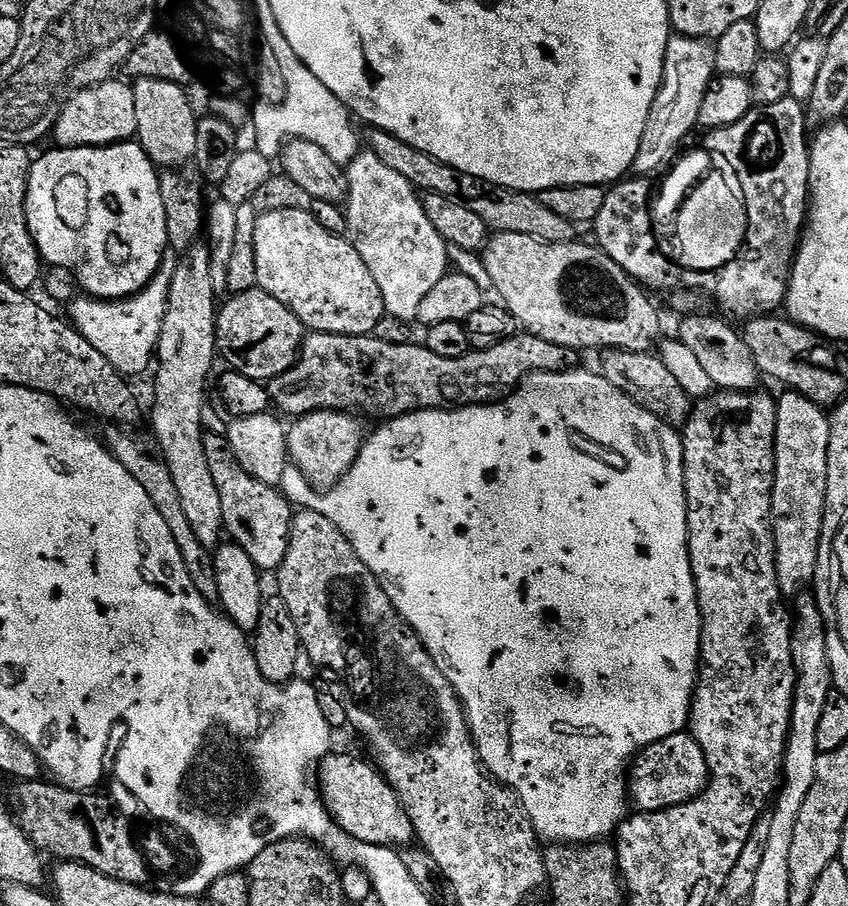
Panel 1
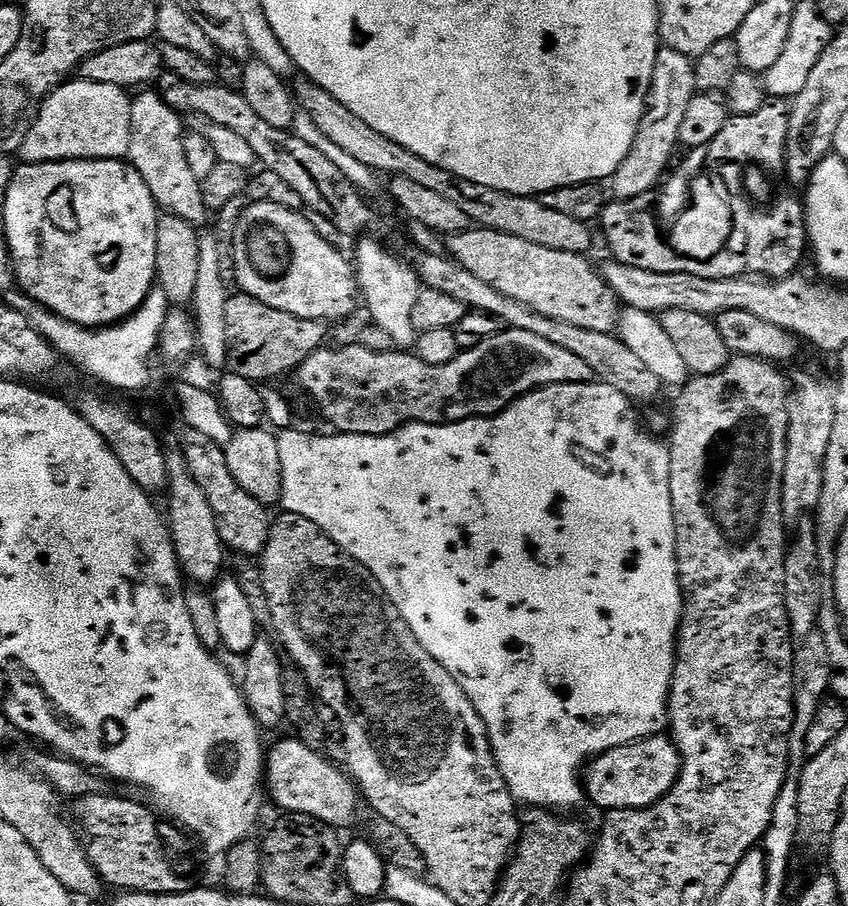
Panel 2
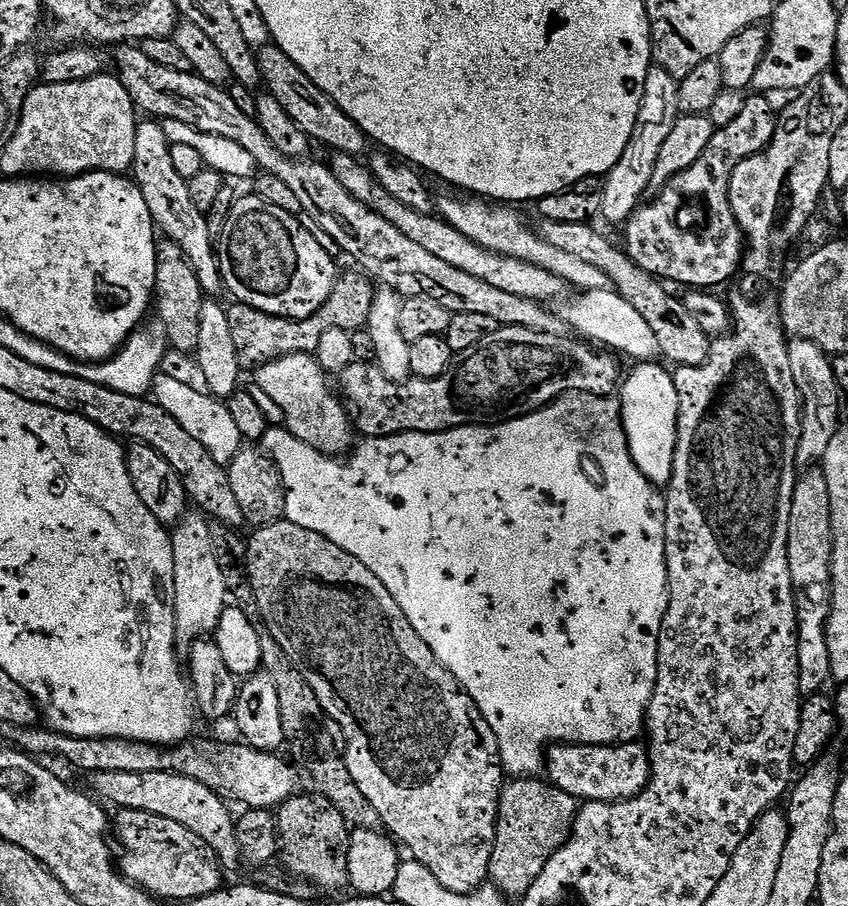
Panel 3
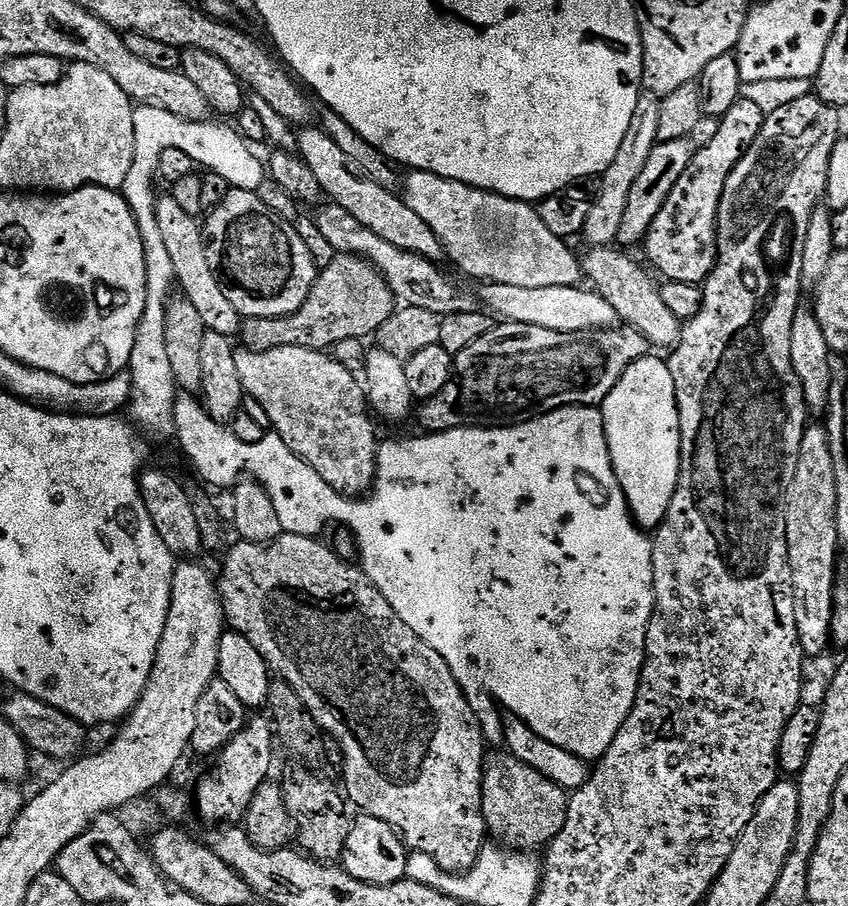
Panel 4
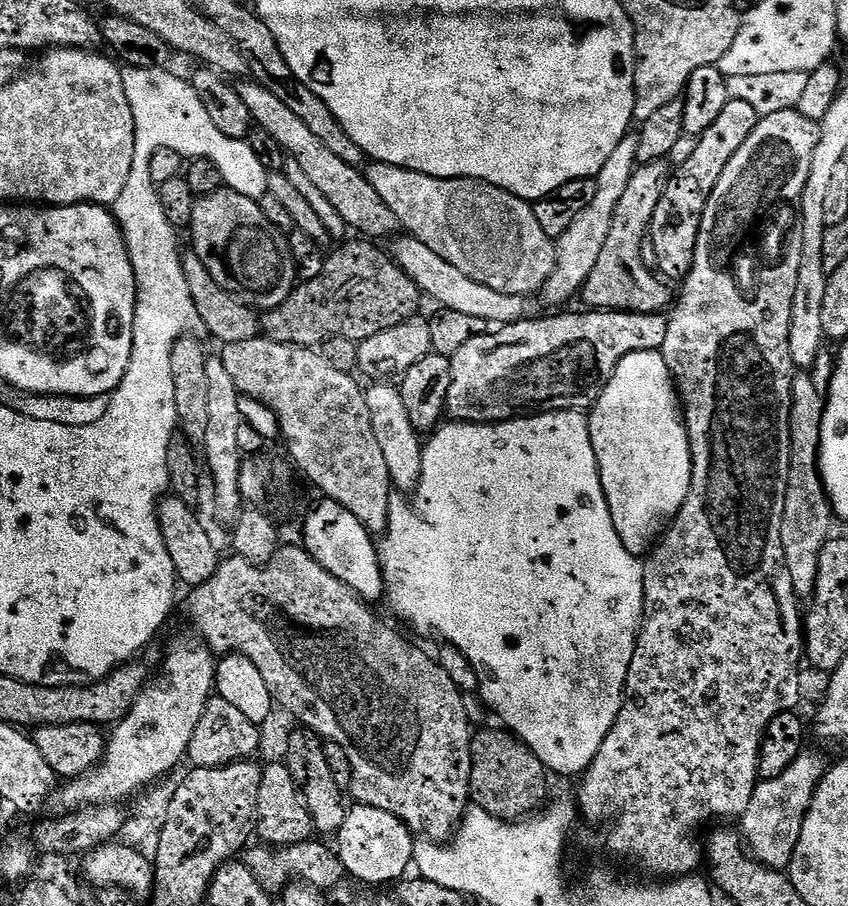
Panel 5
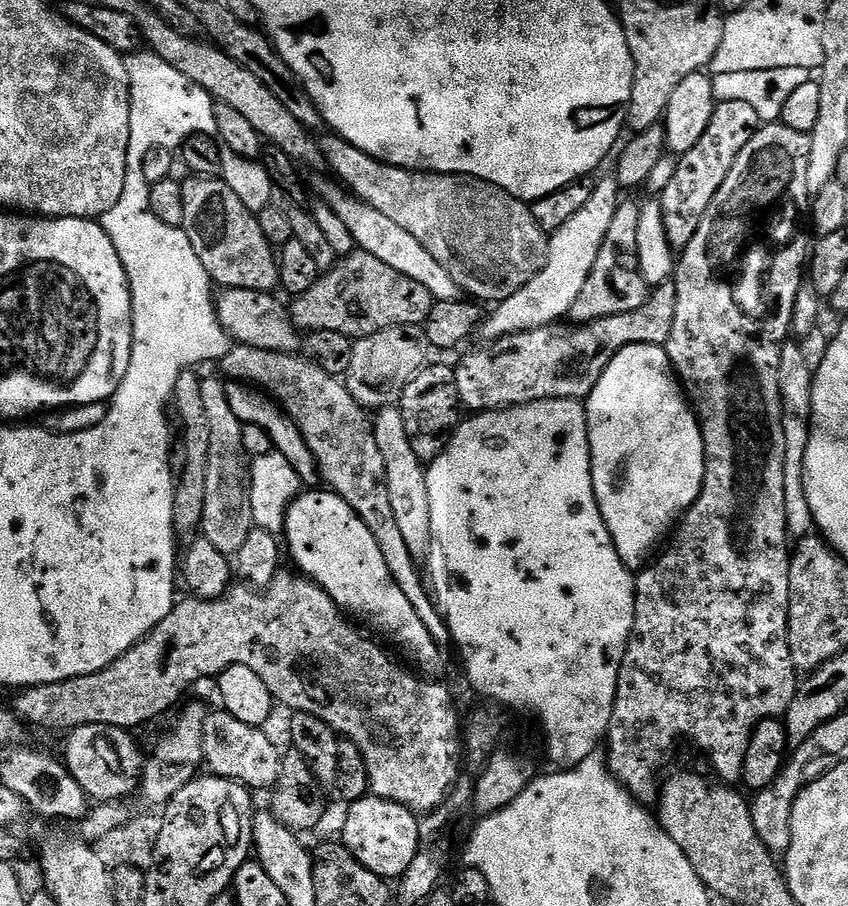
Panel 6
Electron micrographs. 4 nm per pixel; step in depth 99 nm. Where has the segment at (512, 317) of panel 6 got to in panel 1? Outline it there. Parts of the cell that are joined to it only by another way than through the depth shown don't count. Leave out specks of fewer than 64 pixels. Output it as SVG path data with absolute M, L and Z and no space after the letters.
M679 34L669 36L664 59L664 81L660 83L650 118L646 122L646 130L642 134L642 142L638 146L634 165L637 177L651 177L656 174L651 172L658 171L664 163L667 165L677 155L676 147L698 125L698 110L702 110L708 86L716 75L716 49L709 41Z

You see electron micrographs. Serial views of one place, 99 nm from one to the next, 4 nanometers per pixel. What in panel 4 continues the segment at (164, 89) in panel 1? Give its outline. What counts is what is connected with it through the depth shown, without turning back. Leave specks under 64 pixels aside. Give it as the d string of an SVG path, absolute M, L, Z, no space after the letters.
M171 194L161 195L157 199L156 217L158 231L162 234L162 243L166 245L166 251L170 253L170 263L174 266L175 283L182 294L190 298L190 302L198 309L205 329L223 336L235 337L239 333L242 317L238 310L234 310L234 305L228 301L222 286L216 281L214 270L210 270L210 262L206 262L201 221L195 216L186 214L186 210L182 210L178 202L174 202Z

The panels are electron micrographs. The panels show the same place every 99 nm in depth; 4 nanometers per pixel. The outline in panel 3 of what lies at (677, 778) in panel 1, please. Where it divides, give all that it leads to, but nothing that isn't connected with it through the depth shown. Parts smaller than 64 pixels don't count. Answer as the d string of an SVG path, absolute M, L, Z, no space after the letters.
M640 742L619 744L553 744L547 749L542 764L548 773L546 779L553 788L570 794L577 802L606 802L632 800L648 784L652 767L648 750Z

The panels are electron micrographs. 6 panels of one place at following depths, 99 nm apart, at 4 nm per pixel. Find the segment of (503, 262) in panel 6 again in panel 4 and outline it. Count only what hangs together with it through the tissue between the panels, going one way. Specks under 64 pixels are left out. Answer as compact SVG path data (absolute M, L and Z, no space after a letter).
M412 170L407 175L402 180L402 199L407 202L414 215L422 218L422 222L426 222L430 230L434 230L438 242L444 248L445 257L449 261L452 259L466 275L473 276L479 282L502 286L574 287L581 283L582 264L578 256L564 245L564 236L553 234L542 222L542 218L538 218L535 207L529 201L515 200L429 172Z

